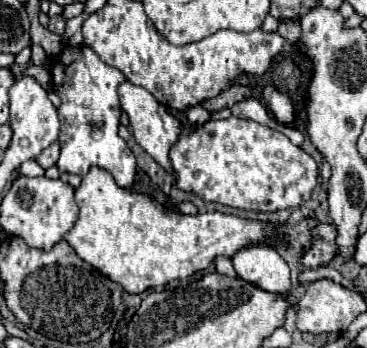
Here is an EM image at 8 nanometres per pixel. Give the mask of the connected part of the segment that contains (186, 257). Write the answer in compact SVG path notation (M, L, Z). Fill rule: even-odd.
M92 168L82 178L74 198L80 214L64 240L84 262L98 268L130 294L142 294L148 288L188 278L194 272L214 266L218 256L232 258L236 250L254 244L272 244L272 238L286 244L284 234L266 220L248 220L224 212L204 212L196 216L172 212L150 196L118 188L112 176L102 168Z

